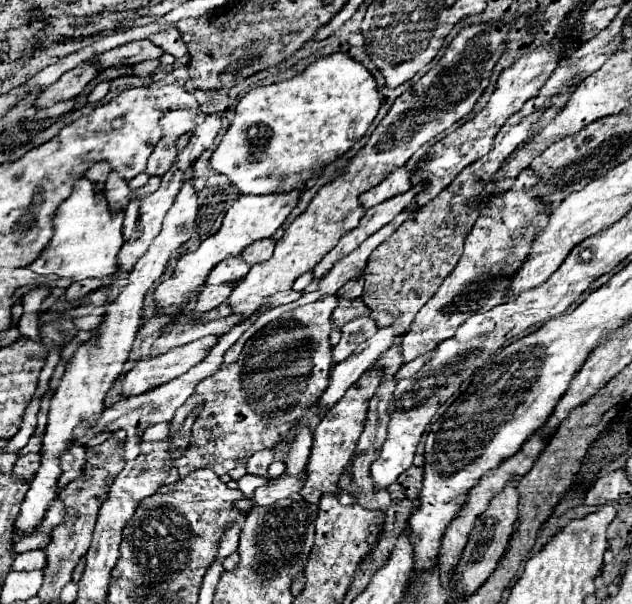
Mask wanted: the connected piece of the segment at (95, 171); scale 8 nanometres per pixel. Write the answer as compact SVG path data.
M96 161L90 165L90 169L86 171L86 179L98 183L98 189L104 189L104 181L106 181L106 175L110 173L110 165L108 161Z

